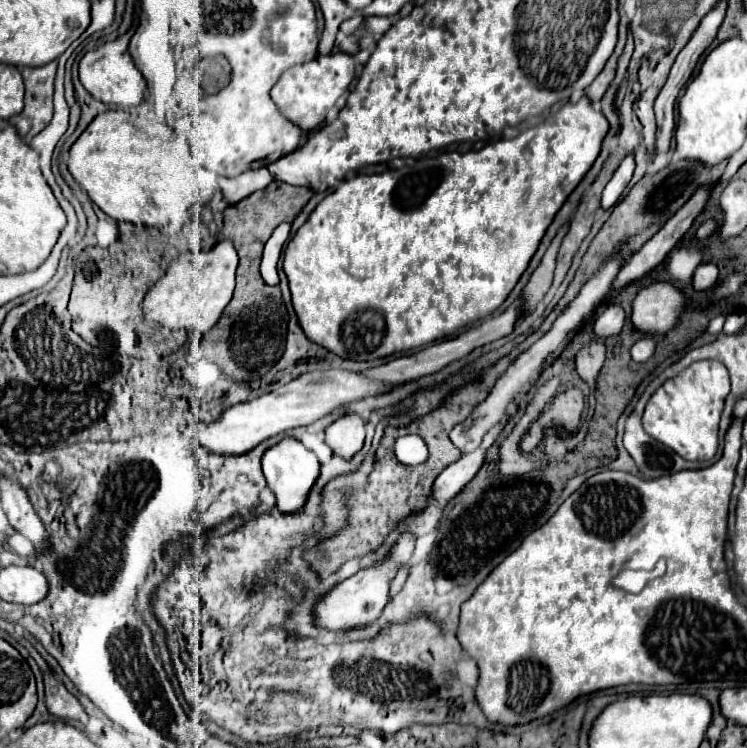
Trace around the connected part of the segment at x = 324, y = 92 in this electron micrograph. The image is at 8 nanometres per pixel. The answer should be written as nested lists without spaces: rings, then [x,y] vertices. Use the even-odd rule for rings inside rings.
[[[348,54],[318,56],[312,62],[288,68],[280,76],[278,84],[274,84],[274,88],[270,90],[270,98],[290,122],[298,124],[302,130],[310,130],[310,122],[324,122],[328,110],[348,90],[352,78],[354,78],[354,56]]]

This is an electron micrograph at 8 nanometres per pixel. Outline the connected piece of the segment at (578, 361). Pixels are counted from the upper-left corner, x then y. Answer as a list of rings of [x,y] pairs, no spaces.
[[[590,342],[588,346],[583,346],[575,356],[575,370],[578,376],[594,390],[596,376],[604,364],[604,344],[602,342]]]

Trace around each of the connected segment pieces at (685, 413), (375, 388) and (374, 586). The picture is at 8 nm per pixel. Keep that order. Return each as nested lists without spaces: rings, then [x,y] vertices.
[[[696,362],[652,394],[644,410],[642,426],[654,440],[670,446],[678,456],[686,460],[710,460],[718,446],[718,422],[728,392],[730,378],[722,362]]]
[[[348,370],[308,372],[270,394],[264,394],[264,396],[248,400],[248,402],[240,402],[240,404],[224,410],[218,420],[214,420],[210,424],[202,424],[198,428],[198,442],[208,452],[244,454],[246,450],[252,450],[254,446],[258,446],[258,442],[262,442],[270,436],[282,434],[296,426],[308,426],[308,424],[320,420],[322,416],[330,414],[340,404],[348,404],[348,402],[364,398],[364,396],[376,396],[390,388],[392,386],[382,386],[378,382],[364,380],[360,374],[348,372]]]
[[[404,532],[400,536],[400,540],[396,542],[396,546],[392,548],[392,556],[388,562],[378,562],[378,564],[354,574],[358,578],[354,578],[354,576],[346,578],[352,582],[342,580],[338,584],[334,584],[328,592],[324,592],[324,596],[312,608],[312,624],[322,626],[324,630],[332,630],[332,632],[348,632],[348,630],[372,624],[376,618],[380,618],[384,606],[388,604],[388,582],[394,576],[396,568],[410,560],[414,542],[416,542],[416,538],[408,532]]]

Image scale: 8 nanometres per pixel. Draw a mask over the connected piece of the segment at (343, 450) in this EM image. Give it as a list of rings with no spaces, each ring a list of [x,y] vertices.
[[[348,412],[326,428],[326,444],[342,458],[352,458],[364,444],[364,420]]]

